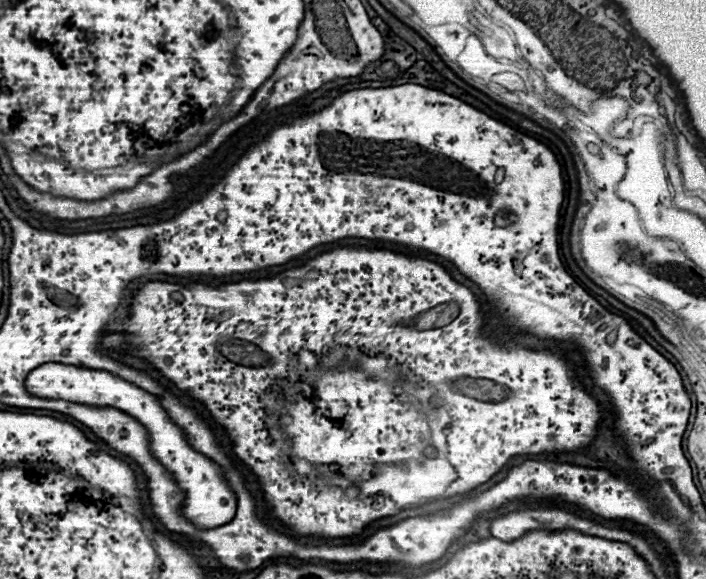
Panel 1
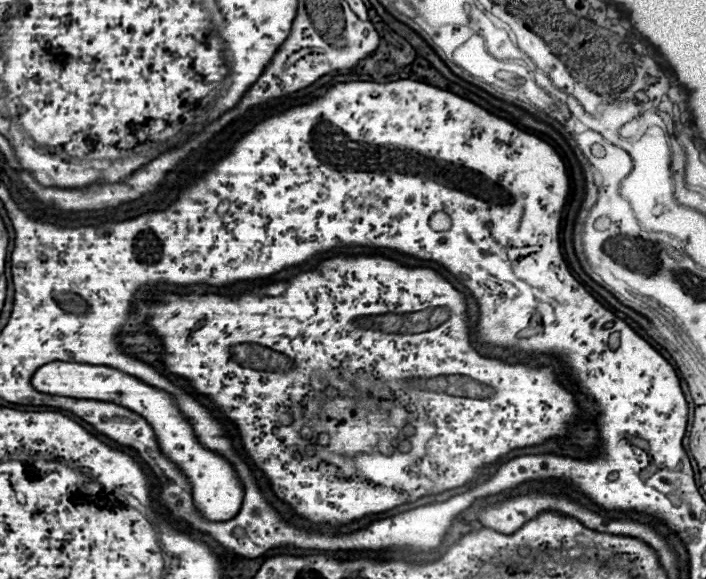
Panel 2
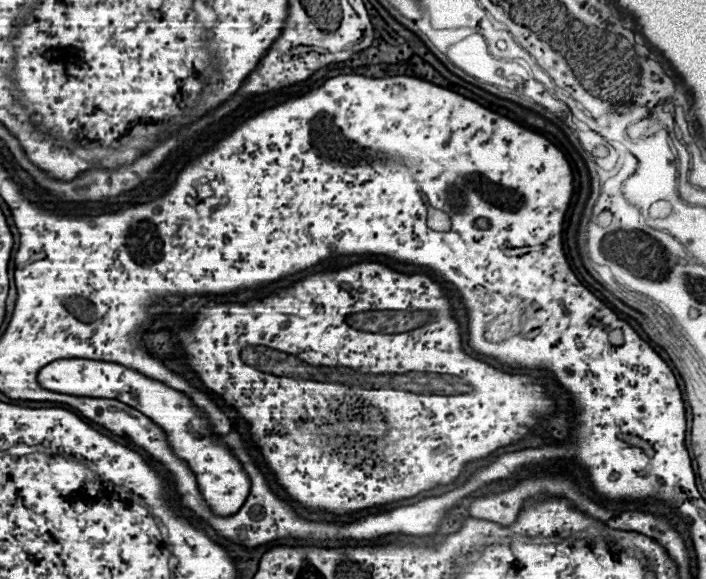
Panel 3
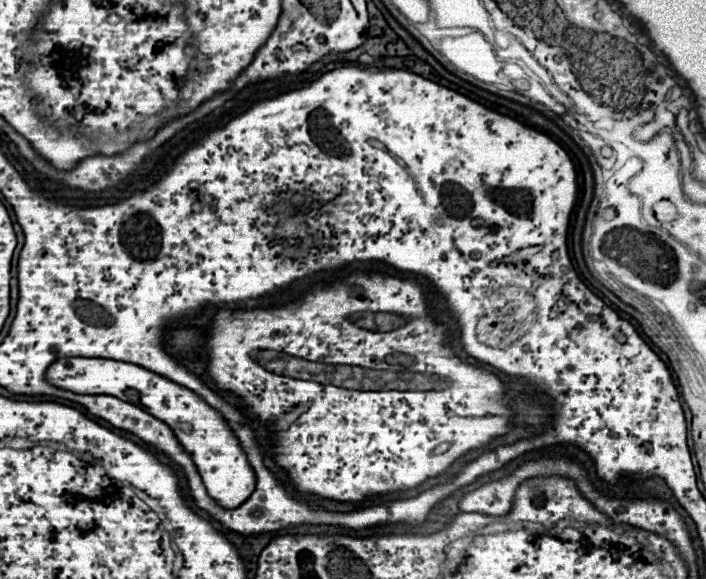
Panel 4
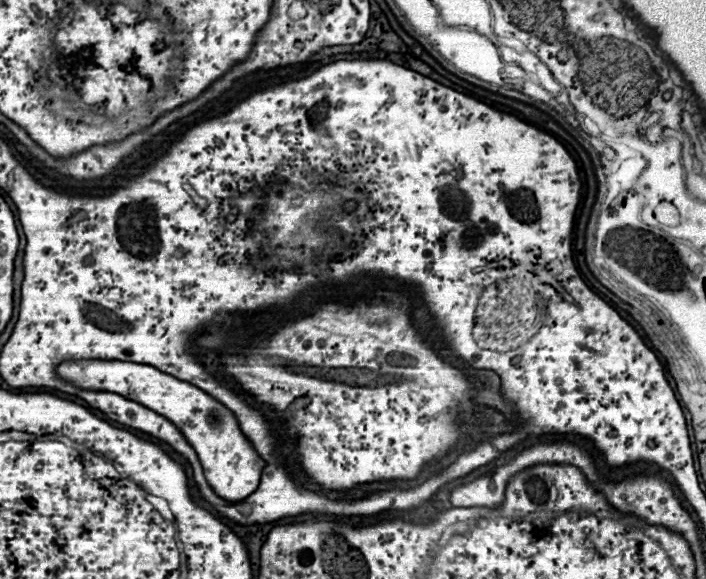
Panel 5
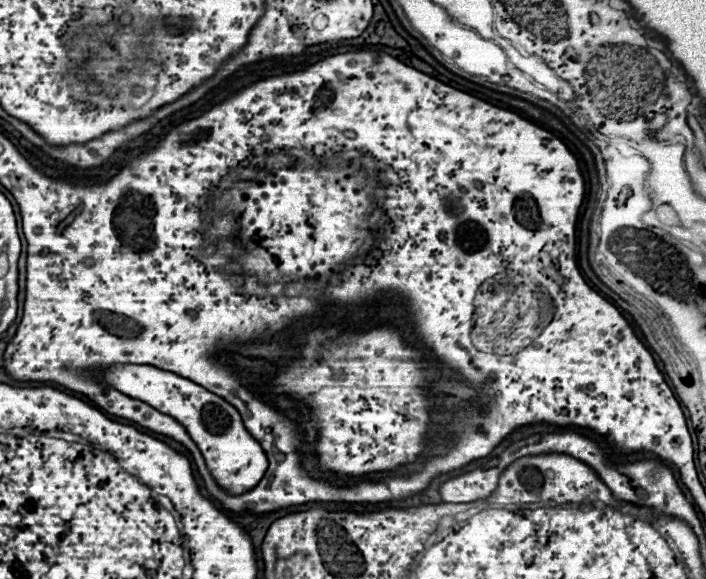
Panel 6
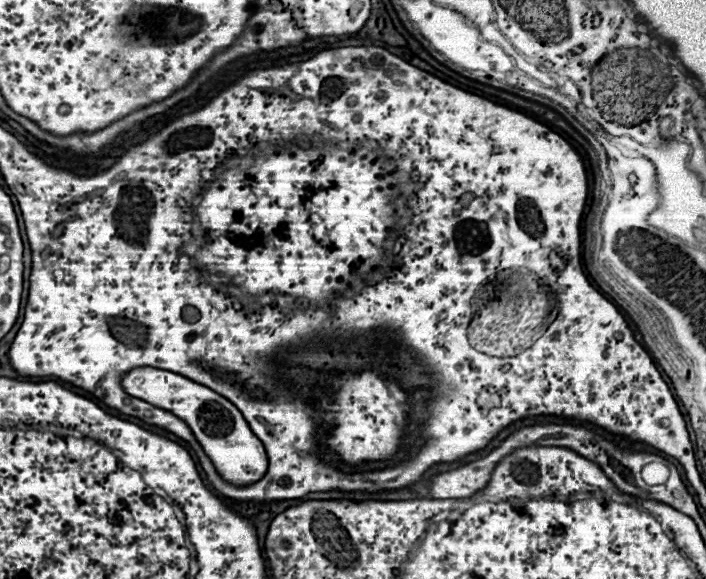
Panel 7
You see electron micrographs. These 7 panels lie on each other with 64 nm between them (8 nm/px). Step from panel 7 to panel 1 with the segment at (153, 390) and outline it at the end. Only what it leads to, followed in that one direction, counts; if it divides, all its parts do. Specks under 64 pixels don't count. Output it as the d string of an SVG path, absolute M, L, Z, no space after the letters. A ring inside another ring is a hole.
M48 362L32 370L26 378L26 388L30 394L40 396L40 398L70 400L70 402L92 404L92 406L112 406L112 408L118 408L134 416L148 430L152 456L170 468L178 486L186 492L184 514L192 522L196 522L200 528L214 528L214 526L220 526L232 520L232 516L236 514L236 494L228 486L222 468L216 462L208 460L204 454L198 454L188 444L184 430L172 424L172 418L164 412L158 396L144 392L142 388L136 388L136 384L120 376L112 376L110 372L80 368L80 366L64 366L56 362Z

